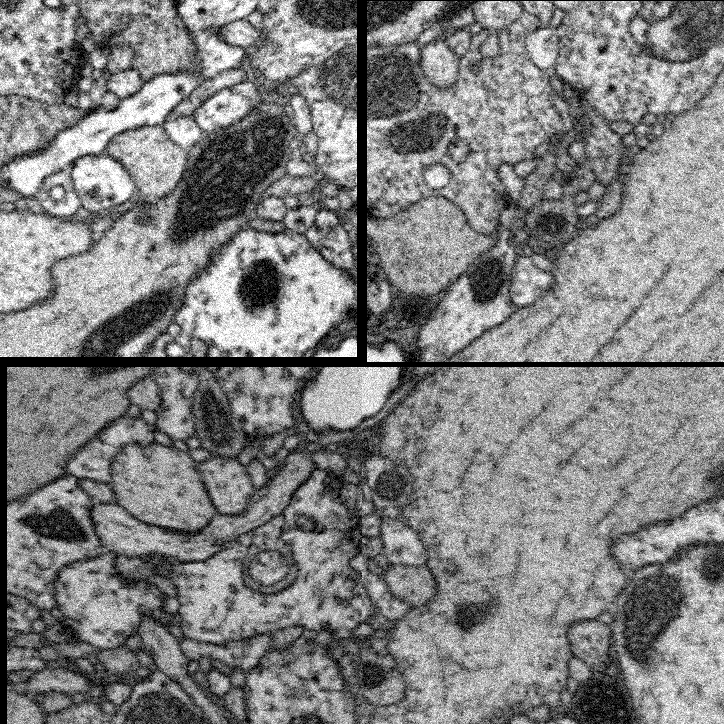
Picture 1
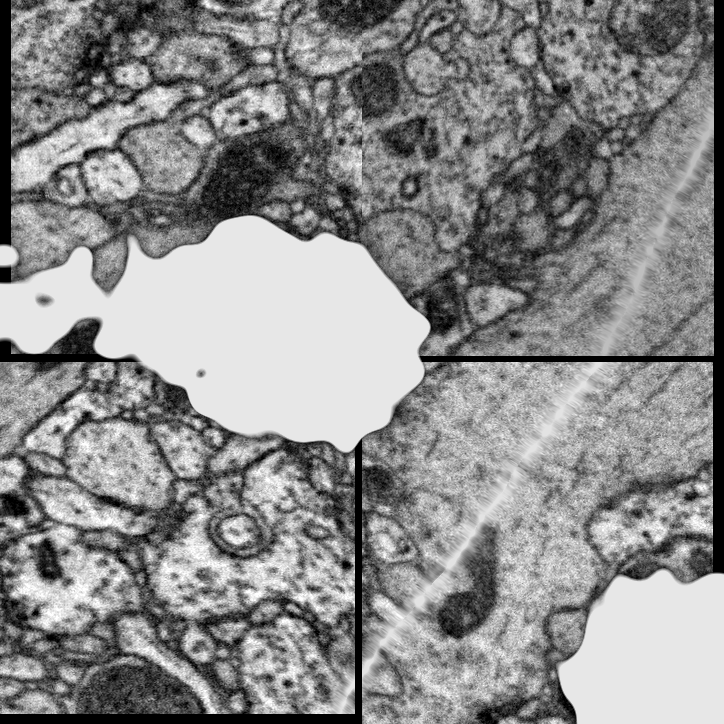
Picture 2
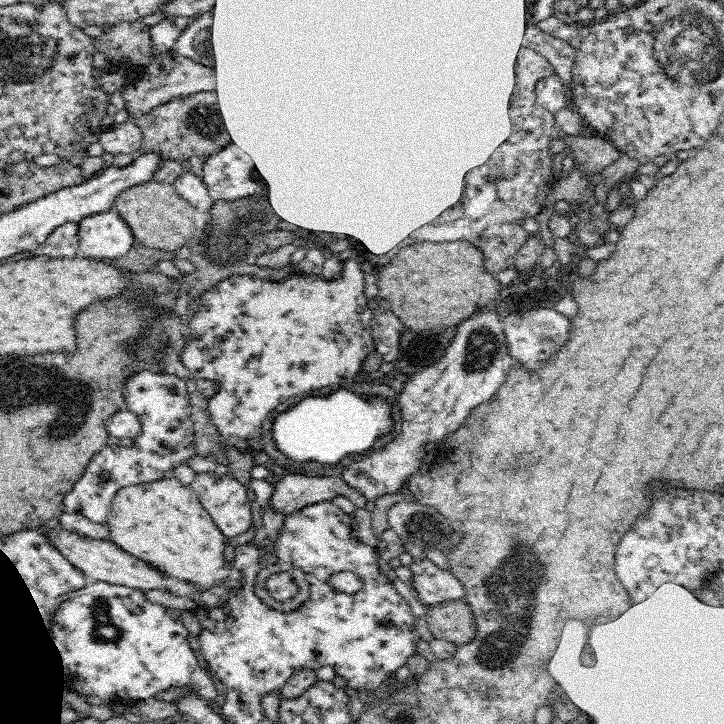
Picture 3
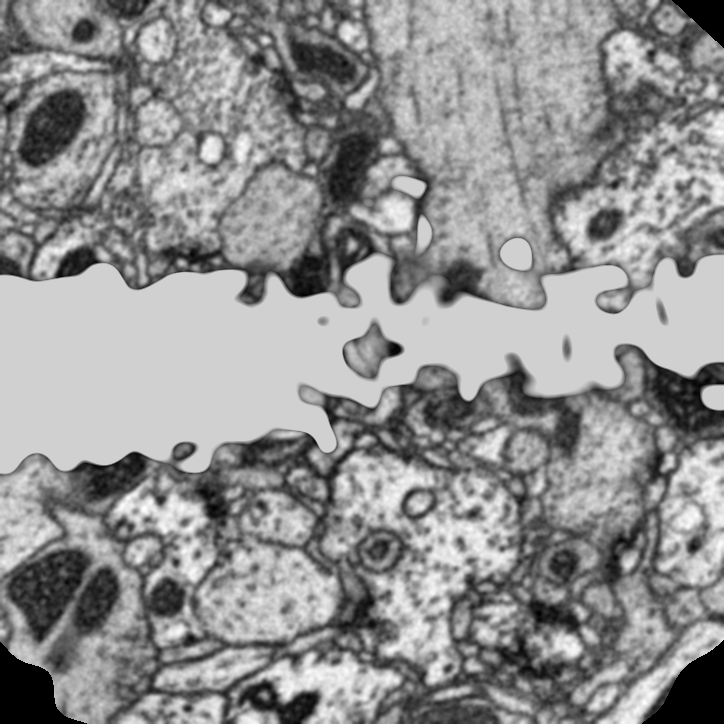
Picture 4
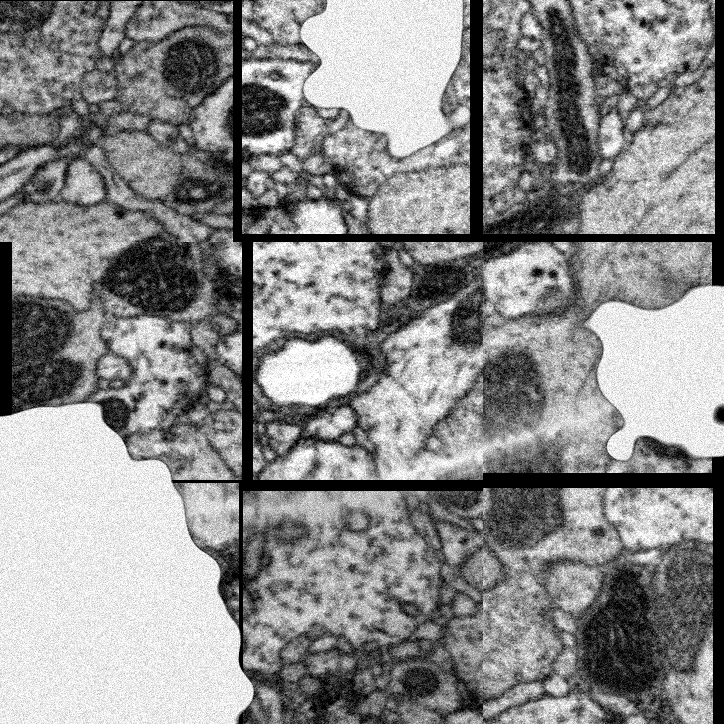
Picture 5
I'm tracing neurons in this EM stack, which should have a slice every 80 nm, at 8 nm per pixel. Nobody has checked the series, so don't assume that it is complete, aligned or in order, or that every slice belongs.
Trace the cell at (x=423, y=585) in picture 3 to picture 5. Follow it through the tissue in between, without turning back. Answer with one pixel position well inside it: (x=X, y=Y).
(x=458, y=544)

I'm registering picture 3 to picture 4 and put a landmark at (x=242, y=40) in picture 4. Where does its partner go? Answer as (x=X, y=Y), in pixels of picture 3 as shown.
(x=550, y=134)

